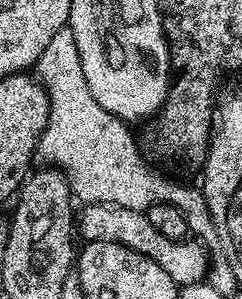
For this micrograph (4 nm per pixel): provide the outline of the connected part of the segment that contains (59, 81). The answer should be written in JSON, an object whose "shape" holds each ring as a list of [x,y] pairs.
{"shape":[[[69,25],[60,28],[56,36],[52,36],[52,41],[48,48],[40,56],[36,67],[37,77],[46,88],[46,95],[50,101],[50,115],[48,124],[38,141],[36,151],[39,159],[43,158],[47,167],[61,170],[70,185],[70,193],[75,199],[78,198],[82,204],[106,203],[110,206],[134,209],[136,211],[149,211],[149,206],[162,206],[167,202],[170,206],[178,206],[182,213],[182,218],[186,221],[186,226],[203,243],[219,241],[218,234],[214,227],[212,216],[209,214],[206,197],[197,185],[181,186],[178,182],[165,182],[158,175],[146,167],[138,152],[138,146],[134,143],[134,138],[130,135],[131,127],[125,122],[112,116],[110,112],[104,112],[100,104],[96,104],[96,99],[92,97],[92,91],[88,88],[88,80],[84,80],[84,68],[80,68],[80,51],[76,48],[76,36],[72,36]]]}

